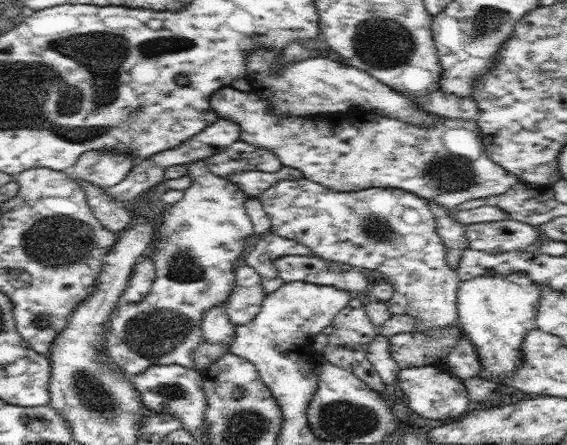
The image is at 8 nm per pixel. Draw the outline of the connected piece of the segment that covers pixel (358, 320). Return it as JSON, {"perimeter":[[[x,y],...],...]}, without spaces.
{"perimeter":[[[349,291],[349,293],[352,295],[351,302],[349,302],[346,309],[339,311],[335,320],[333,320],[334,332],[328,335],[327,345],[320,354],[320,357],[324,357],[339,367],[353,371],[353,374],[356,374],[361,379],[361,382],[365,382],[369,388],[383,395],[386,385],[367,357],[367,347],[376,338],[379,338],[379,333],[377,333],[373,322],[369,320],[369,316],[365,312],[365,305],[357,298],[357,294],[353,291]]]}

